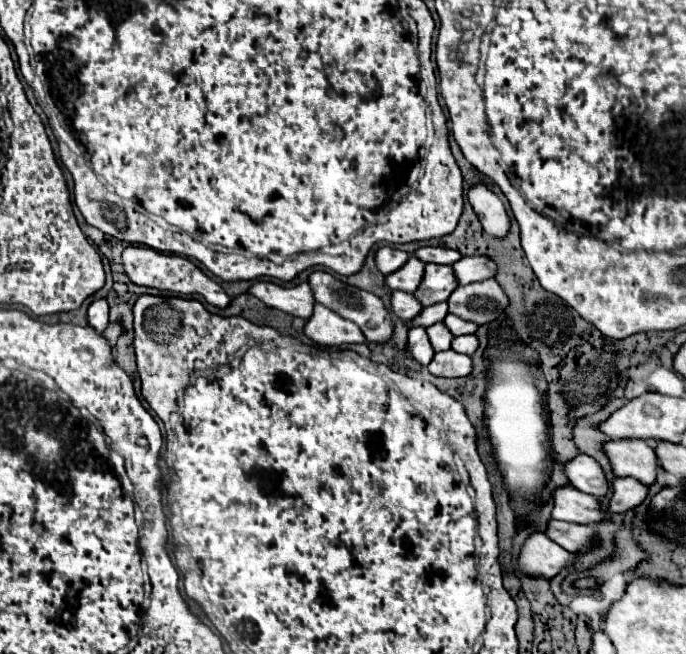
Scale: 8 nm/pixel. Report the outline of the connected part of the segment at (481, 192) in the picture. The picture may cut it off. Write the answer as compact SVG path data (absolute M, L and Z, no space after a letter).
M479 182L473 188L469 188L467 198L469 198L469 204L473 206L475 214L479 216L485 232L495 238L503 238L509 230L509 218L505 214L503 202L497 198L497 194L493 194L483 182Z

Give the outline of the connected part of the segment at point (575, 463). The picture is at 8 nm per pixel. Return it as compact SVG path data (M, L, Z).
M579 454L577 458L569 460L569 464L565 464L563 468L563 474L581 492L587 492L593 496L605 496L609 490L609 484L603 476L601 466L587 454Z

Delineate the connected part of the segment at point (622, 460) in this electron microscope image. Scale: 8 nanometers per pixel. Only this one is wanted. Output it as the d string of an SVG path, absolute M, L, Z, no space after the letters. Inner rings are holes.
M607 440L601 446L615 476L631 476L643 484L655 482L657 456L645 440Z

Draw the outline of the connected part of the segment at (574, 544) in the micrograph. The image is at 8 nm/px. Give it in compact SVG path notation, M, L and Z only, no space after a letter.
M549 520L545 534L557 542L567 552L579 552L585 550L587 544L595 538L595 530L591 526L581 524L569 524L561 520Z

